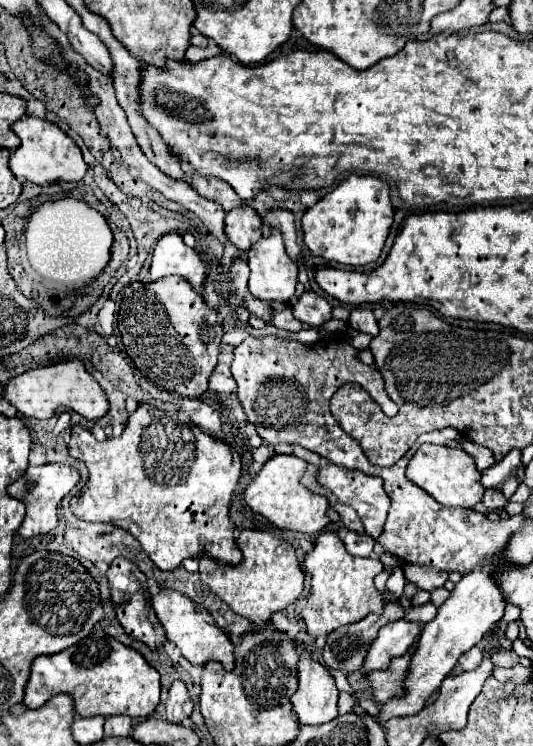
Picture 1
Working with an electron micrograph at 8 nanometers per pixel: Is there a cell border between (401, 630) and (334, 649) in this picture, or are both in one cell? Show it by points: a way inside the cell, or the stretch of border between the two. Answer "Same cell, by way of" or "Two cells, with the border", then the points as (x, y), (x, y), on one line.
Two cells, with the border (361, 671), (368, 654), (368, 649), (372, 641), (376, 640), (380, 629), (392, 621), (404, 618)

